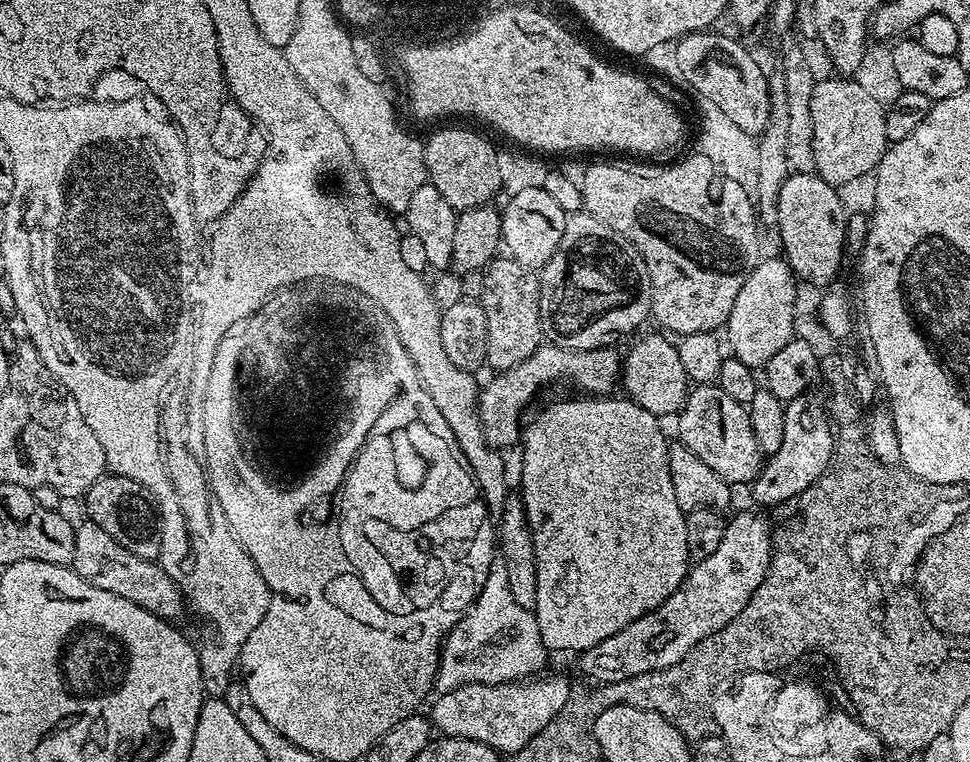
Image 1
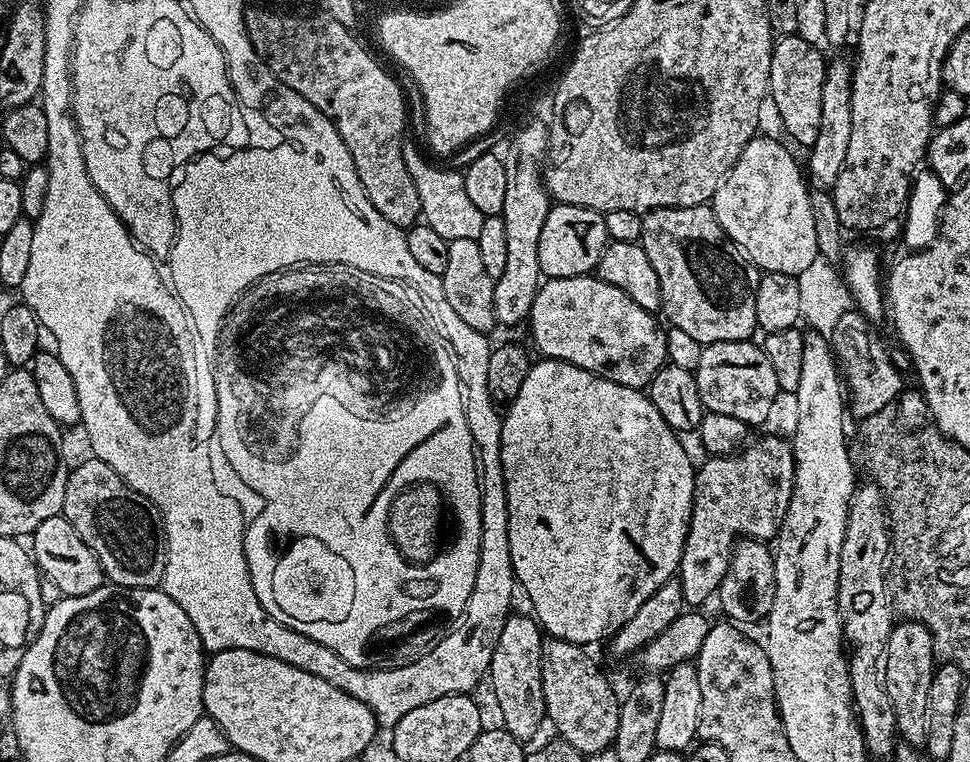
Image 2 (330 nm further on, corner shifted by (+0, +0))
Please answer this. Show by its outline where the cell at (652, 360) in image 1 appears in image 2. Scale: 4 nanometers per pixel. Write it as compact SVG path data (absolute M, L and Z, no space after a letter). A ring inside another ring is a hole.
M589 274L574 278L545 279L536 291L527 323L532 324L532 340L541 357L565 360L610 382L644 390L668 358L665 329L660 328L661 321L656 319L653 313L642 310L642 306L638 306L630 294L622 294L618 286L610 286L610 282L602 282L599 276Z

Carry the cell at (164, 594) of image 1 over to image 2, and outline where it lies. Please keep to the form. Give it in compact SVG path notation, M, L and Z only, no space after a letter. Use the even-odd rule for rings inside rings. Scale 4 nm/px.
M64 515L46 518L46 522L42 522L42 526L38 526L31 532L31 540L32 559L36 561L41 577L49 585L52 583L60 591L61 597L90 594L90 590L105 587L106 577L94 550L90 550L90 546L86 546L86 542L82 542L82 538L78 538L78 530L74 530L74 526L70 526L70 522Z

